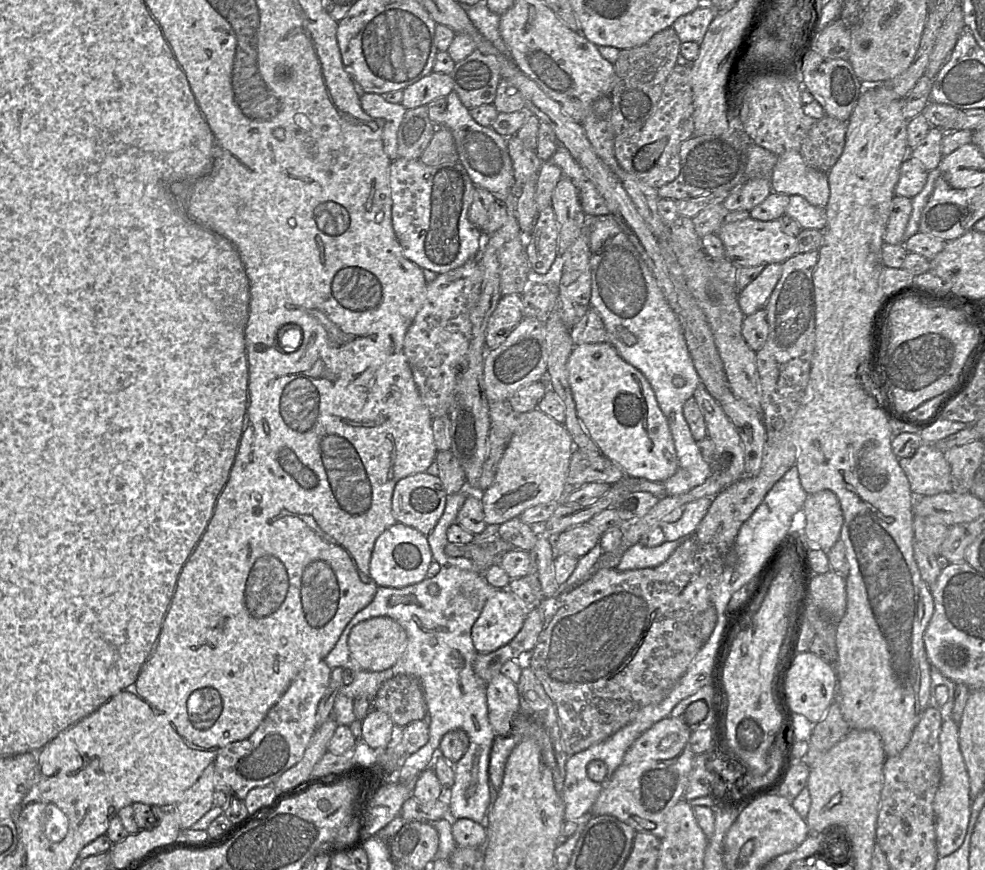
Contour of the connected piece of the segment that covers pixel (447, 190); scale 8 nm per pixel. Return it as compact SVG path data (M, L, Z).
M421 159L392 161L392 226L404 256L438 275L478 258L486 237L468 218L475 188L460 161L436 166L427 166Z

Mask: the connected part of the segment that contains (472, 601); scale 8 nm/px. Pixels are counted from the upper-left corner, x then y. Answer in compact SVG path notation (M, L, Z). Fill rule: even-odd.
M465 482L461 491L447 495L443 514L433 530L427 535L432 558L440 565L440 571L438 574L432 578L426 577L416 584L403 588L378 587L371 603L355 614L344 628L334 648L323 660L331 669L336 667L354 669L355 665L351 660L348 648L348 637L352 628L365 620L377 617L389 617L403 627L407 634L407 647L402 656L392 667L383 671L356 670L354 672L353 682L349 685L343 685L335 699L333 707L334 719L338 725L349 726L356 719L353 708L354 699L358 697L366 697L369 701L372 701L375 698L378 689L385 681L400 674L411 675L418 678L422 685L427 706L429 740L418 751L403 759L401 767L398 770L398 782L415 782L418 775L426 768L430 767L436 755L439 754L439 744L442 737L449 731L463 730L468 736L469 747L463 757L454 764L454 783L449 790L444 790L444 793L449 805L449 815L452 820L467 818L474 822L481 823L484 817L488 816L489 808L491 806L488 768L490 752L496 736L488 718L486 696L487 684L474 671L474 660L478 653L473 645L471 629L481 614L487 600L498 590L503 588L497 588L488 584L482 573L473 570L473 561L470 559L464 557L450 557L446 555L444 551L445 546L448 543L446 536L447 529L451 524L456 522L458 512L470 493L471 491ZM432 583L439 586L439 593L435 596L431 596L428 593L428 586Z

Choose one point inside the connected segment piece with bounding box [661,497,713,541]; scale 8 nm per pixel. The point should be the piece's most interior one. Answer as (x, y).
(694, 512)

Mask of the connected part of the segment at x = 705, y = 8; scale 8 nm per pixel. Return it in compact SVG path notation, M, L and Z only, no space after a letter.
M700 5L693 12L680 16L671 26L682 42L696 42L700 44L715 18L716 12L709 5Z

